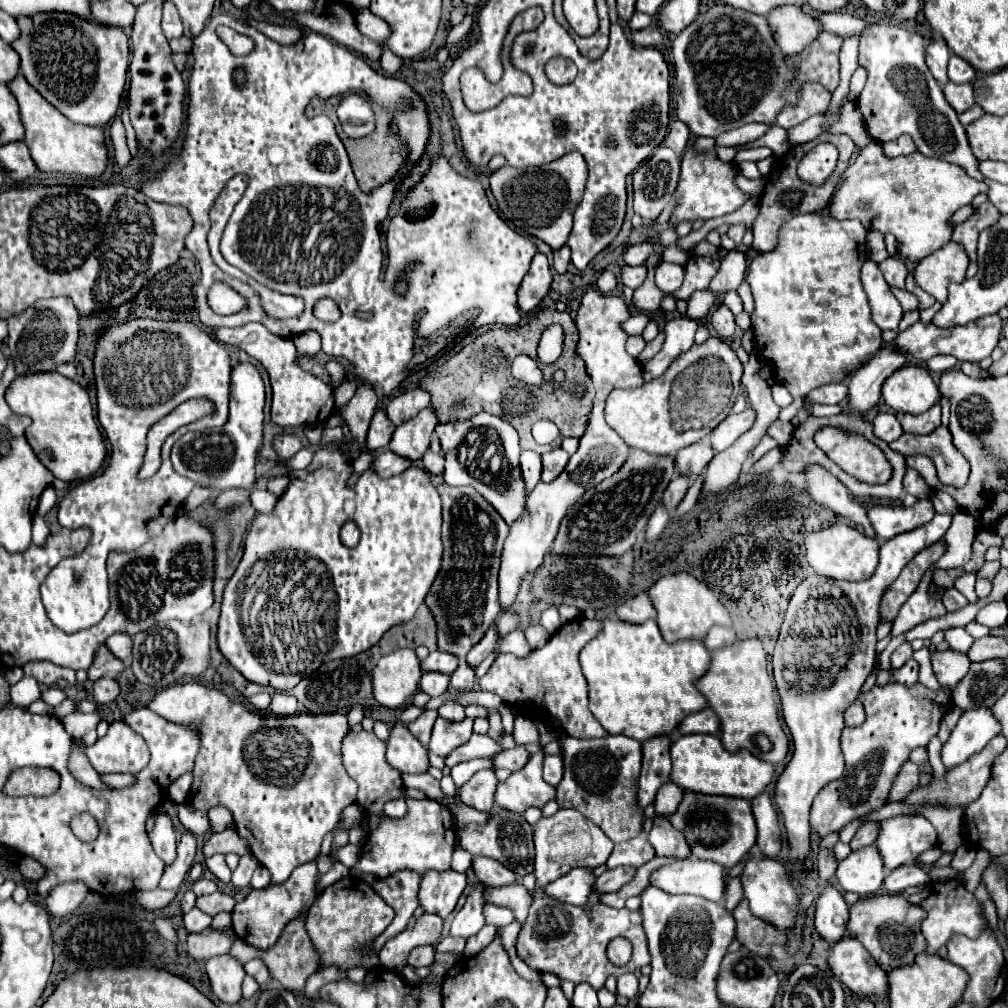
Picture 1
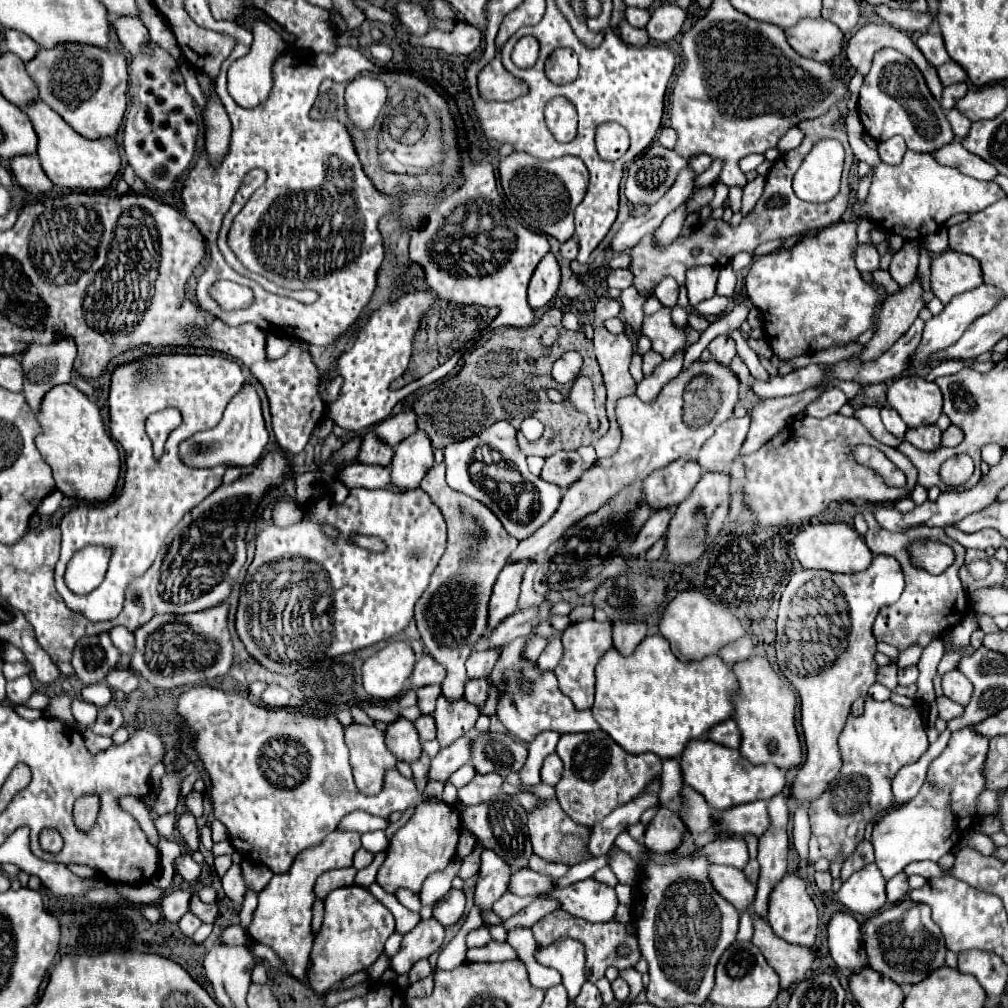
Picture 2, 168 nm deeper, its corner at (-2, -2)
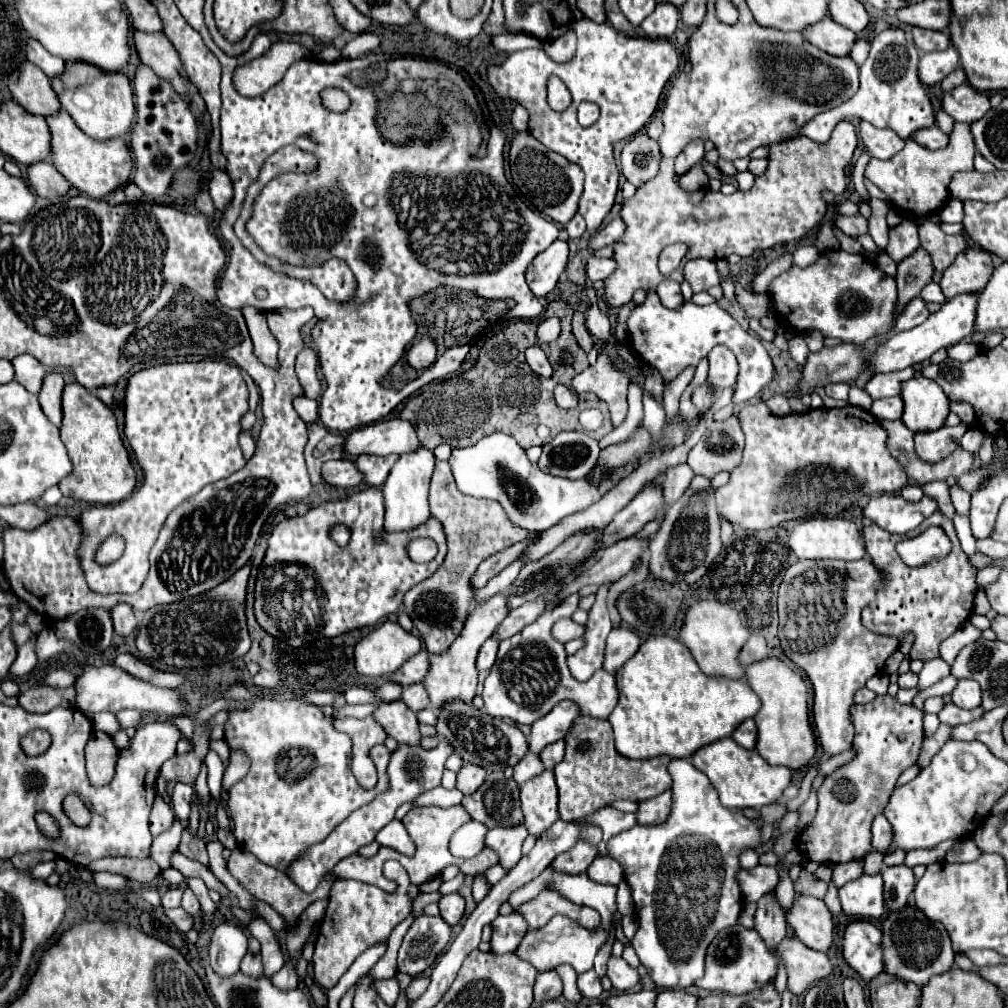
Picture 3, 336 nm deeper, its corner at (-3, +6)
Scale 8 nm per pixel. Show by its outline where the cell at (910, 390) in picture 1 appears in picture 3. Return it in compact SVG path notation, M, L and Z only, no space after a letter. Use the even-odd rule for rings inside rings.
M917 375L903 383L901 397L905 403L901 419L913 433L935 431L945 425L949 399L935 381Z

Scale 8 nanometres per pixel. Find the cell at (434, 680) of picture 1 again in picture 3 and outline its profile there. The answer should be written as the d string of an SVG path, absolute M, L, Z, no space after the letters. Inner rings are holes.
M415 683L415 685L409 685L403 689L403 695L401 695L403 703L413 709L415 713L429 707L429 697L427 697L427 691L423 687L423 683Z

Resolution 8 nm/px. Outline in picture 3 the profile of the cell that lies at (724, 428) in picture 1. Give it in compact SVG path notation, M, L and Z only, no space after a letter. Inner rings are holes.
M729 417L725 421L715 421L715 423L711 423L707 427L701 441L689 451L689 465L697 475L713 477L719 471L735 469L739 465L739 461L741 461L741 453L743 453L743 431L739 427L739 419Z

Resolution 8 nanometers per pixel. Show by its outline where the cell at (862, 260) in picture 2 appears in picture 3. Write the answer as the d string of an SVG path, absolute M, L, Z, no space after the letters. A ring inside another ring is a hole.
M839 215L835 219L835 225L845 235L863 235L863 233L867 233L867 219L863 215Z

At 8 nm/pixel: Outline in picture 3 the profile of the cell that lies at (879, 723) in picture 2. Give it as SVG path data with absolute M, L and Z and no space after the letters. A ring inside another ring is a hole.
M891 695L875 697L867 705L855 705L851 709L851 721L855 725L853 747L857 749L857 757L851 763L839 767L835 773L825 777L821 789L817 791L817 797L819 797L817 815L813 819L813 823L807 829L803 829L797 837L797 843L799 843L797 849L809 861L815 861L815 863L835 863L837 865L837 863L861 859L869 853L869 849L871 849L871 823L873 823L875 815L883 813L883 809L885 809L885 805L887 805L887 801L895 789L899 775L917 763L921 743L925 739L923 711L919 711L915 705L901 705Z

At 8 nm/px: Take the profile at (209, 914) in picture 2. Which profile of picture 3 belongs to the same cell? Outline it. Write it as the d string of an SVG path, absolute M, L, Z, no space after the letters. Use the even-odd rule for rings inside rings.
M189 887L183 891L183 901L181 901L181 907L183 907L187 913L191 913L191 917L195 917L195 919L201 915L199 901L197 901L195 893L193 893Z

